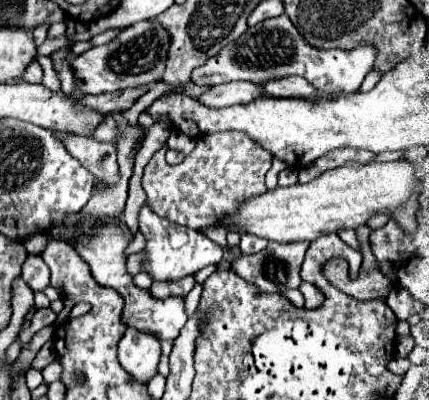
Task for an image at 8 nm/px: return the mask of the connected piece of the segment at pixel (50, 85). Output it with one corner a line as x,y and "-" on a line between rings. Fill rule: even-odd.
41,57
39,59
39,65
41,65
41,69
43,69
43,85
47,87
47,89
51,89
51,91
59,91
61,89
61,79
59,79
59,75
57,75
57,69
55,69
55,63
53,63
53,59
51,57

